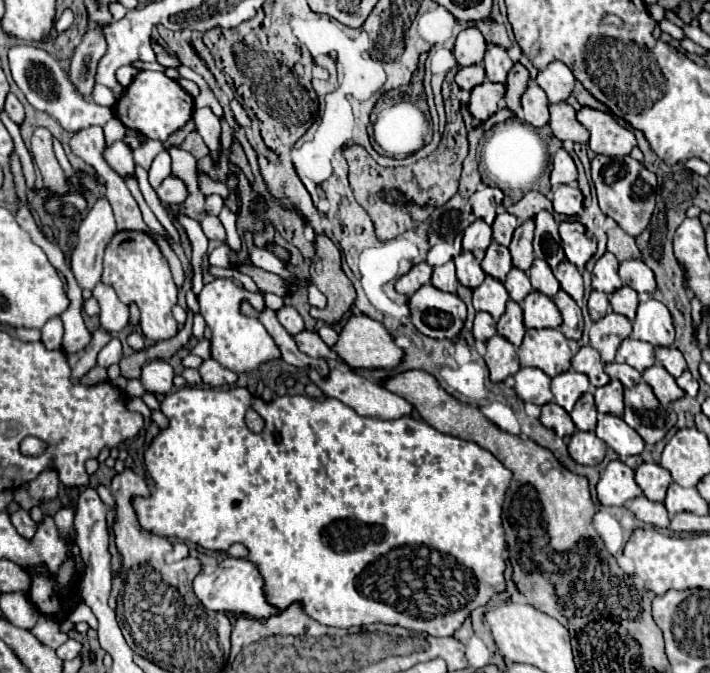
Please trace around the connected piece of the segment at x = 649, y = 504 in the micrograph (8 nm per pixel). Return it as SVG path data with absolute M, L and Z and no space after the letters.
M644 495L636 497L630 501L628 509L644 523L650 523L654 527L668 527L670 519L668 519L668 511L664 507L664 503L654 503L650 499L646 499Z

